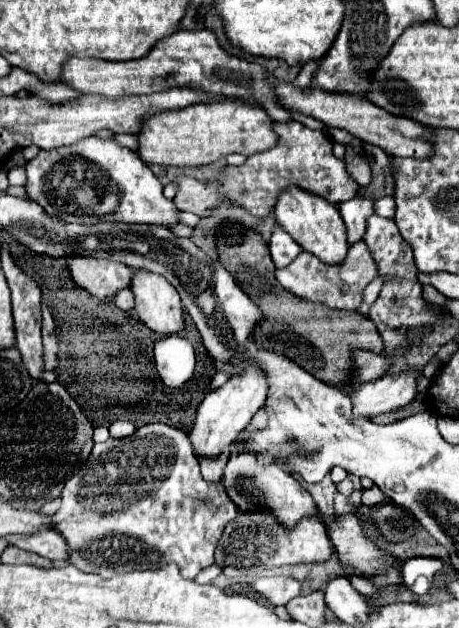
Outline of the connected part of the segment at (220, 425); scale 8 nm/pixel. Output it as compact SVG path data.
M252 360L246 362L242 374L232 376L224 386L212 390L200 404L198 414L196 414L196 422L188 434L192 446L194 446L194 454L202 454L202 456L218 456L222 452L222 448L226 448L228 444L232 444L238 436L240 430L246 428L246 424L250 422L250 418L254 416L254 412L258 408L264 406L268 396L268 376L266 370L260 368L258 364L254 364Z

